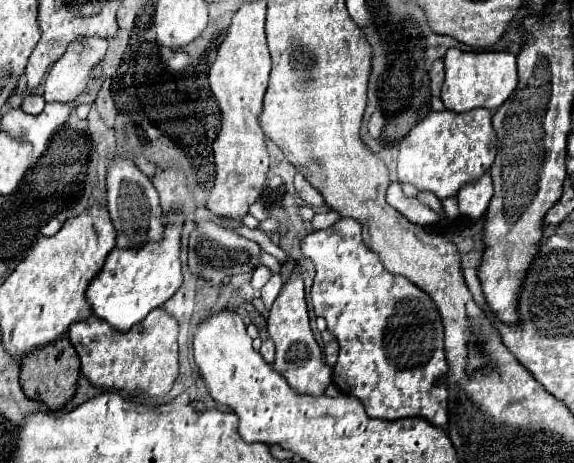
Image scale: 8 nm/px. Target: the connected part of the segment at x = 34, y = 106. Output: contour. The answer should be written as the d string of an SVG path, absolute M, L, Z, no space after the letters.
M28 93L28 95L22 99L22 109L24 109L26 113L32 113L32 115L42 113L44 105L46 105L44 97L42 97L42 95L36 95L36 93Z

